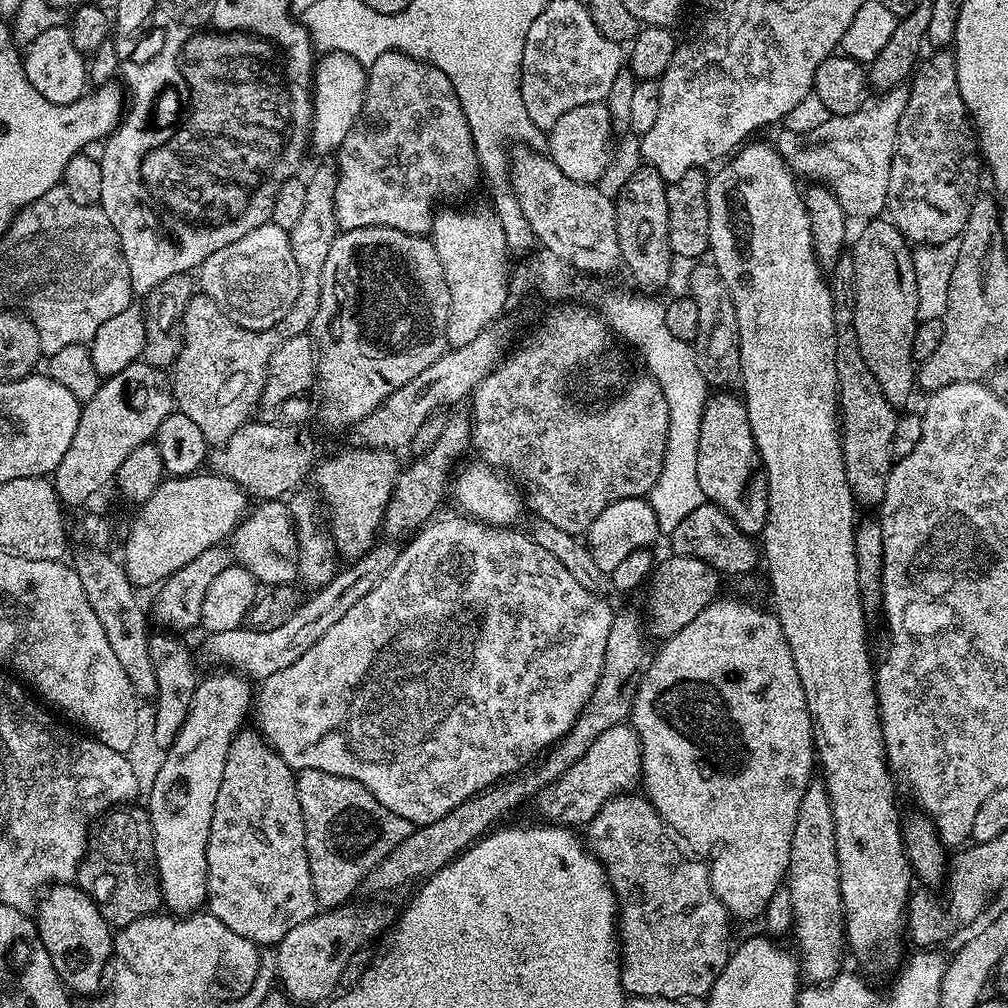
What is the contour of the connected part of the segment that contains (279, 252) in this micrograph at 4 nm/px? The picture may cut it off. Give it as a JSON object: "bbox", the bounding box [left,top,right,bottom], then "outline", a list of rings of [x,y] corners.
{"bbox":[198,222,300,332],"outline":[[[271,222],[250,230],[246,238],[214,250],[198,269],[199,291],[229,316],[234,323],[251,332],[270,330],[298,302],[300,293],[300,261],[288,241],[289,233]]]}

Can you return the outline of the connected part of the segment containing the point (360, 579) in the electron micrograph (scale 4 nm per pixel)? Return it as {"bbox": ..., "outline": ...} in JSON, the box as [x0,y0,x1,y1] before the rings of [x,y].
{"bbox":[204,542,401,680],"outline":[[[396,542],[377,543],[364,556],[357,557],[354,564],[346,569],[337,571],[335,578],[326,584],[324,588],[317,589],[301,601],[298,610],[290,616],[289,621],[277,629],[266,631],[254,631],[247,626],[241,626],[234,630],[226,630],[211,633],[204,646],[205,654],[214,662],[220,662],[223,667],[239,672],[249,679],[263,680],[271,674],[286,669],[291,663],[296,662],[302,654],[306,654],[318,639],[322,638],[330,630],[331,626],[339,621],[366,594],[390,574],[390,566],[398,562],[401,545]]]}

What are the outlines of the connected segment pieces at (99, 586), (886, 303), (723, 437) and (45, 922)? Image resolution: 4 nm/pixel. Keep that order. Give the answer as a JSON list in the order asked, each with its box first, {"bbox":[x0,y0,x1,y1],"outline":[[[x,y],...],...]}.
[{"bbox":[74,546,157,698],"outline":[[[88,546],[85,552],[80,552],[74,559],[74,567],[78,574],[78,582],[82,582],[82,590],[86,594],[86,602],[90,602],[90,610],[102,622],[102,630],[106,630],[106,639],[114,650],[114,655],[126,670],[126,678],[130,678],[130,686],[134,686],[137,697],[152,698],[157,695],[156,666],[150,658],[150,616],[140,605],[138,589],[130,582],[123,563],[116,560],[110,553],[96,546]]]},{"bbox":[850,218,919,410],"outline":[[[877,218],[867,221],[863,225],[864,228],[860,232],[860,237],[856,240],[856,245],[851,245],[850,255],[854,262],[854,274],[852,279],[854,281],[854,289],[856,288],[856,301],[852,304],[852,332],[854,337],[854,343],[856,349],[862,354],[862,358],[866,358],[866,366],[870,366],[871,372],[874,374],[874,378],[878,378],[878,386],[882,386],[882,394],[886,394],[886,398],[892,403],[892,407],[900,410],[904,407],[903,404],[907,402],[912,396],[912,391],[917,391],[918,388],[918,361],[915,360],[912,355],[914,354],[914,330],[919,321],[918,316],[918,287],[915,282],[914,276],[914,262],[912,261],[913,249],[910,247],[909,241],[905,240],[903,234],[896,229],[891,220],[887,218]]]},{"bbox":[698,390,768,538],"outline":[[[728,390],[713,391],[702,410],[702,430],[698,432],[698,486],[702,486],[705,501],[726,510],[738,530],[756,538],[763,533],[768,517],[768,477],[760,463],[743,399],[732,394]]]},{"bbox":[34,883,114,998],"outline":[[[75,883],[54,884],[39,897],[34,919],[38,934],[42,938],[42,946],[46,946],[46,954],[50,954],[50,962],[54,962],[56,971],[60,973],[60,981],[65,988],[73,993],[81,992],[84,998],[99,993],[102,988],[102,981],[106,976],[106,969],[112,959],[112,937],[114,932],[102,918],[96,903]]]}]

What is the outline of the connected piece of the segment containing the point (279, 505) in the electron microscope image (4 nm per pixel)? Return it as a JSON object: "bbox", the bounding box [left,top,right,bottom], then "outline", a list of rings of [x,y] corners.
{"bbox":[230,499,298,585],"outline":[[[283,499],[257,503],[232,531],[230,551],[235,563],[245,568],[257,585],[293,583],[297,579],[298,538],[287,503]]]}

